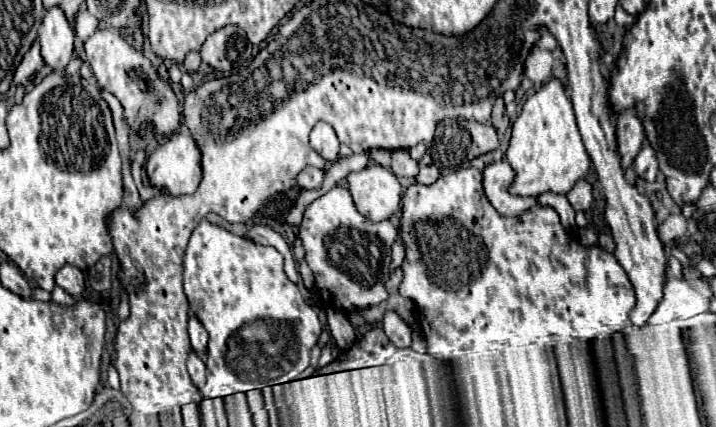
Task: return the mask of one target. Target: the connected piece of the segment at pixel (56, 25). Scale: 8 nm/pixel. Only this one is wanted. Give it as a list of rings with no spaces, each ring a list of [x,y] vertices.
[[[59,5],[47,9],[39,27],[39,43],[45,63],[55,71],[63,71],[73,55],[73,39],[75,31],[63,9],[59,9]]]

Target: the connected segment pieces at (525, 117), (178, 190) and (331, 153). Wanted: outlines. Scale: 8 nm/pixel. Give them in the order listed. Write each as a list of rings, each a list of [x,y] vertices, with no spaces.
[[[553,77],[535,95],[531,95],[521,115],[513,123],[513,135],[505,159],[517,171],[511,187],[513,195],[541,195],[545,191],[567,193],[589,171],[589,155],[579,141],[579,129],[573,113],[573,103],[567,97],[563,83]]]
[[[181,129],[179,133],[171,135],[167,143],[163,143],[159,149],[151,153],[147,159],[147,177],[153,185],[163,187],[165,193],[171,195],[191,195],[199,187],[199,181],[203,177],[203,167],[199,165],[199,145],[195,145],[195,139],[191,137],[189,129]]]
[[[317,123],[311,131],[311,147],[329,163],[335,163],[339,159],[339,139],[331,125]]]

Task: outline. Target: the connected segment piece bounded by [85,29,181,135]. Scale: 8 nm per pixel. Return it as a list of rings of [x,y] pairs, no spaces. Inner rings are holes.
[[[97,29],[85,41],[85,53],[99,87],[113,93],[121,101],[127,125],[131,125],[135,131],[141,131],[143,127],[151,125],[161,135],[167,135],[177,129],[181,115],[173,89],[153,71],[151,63],[143,57],[143,53],[137,51],[131,43],[127,43],[117,31]]]

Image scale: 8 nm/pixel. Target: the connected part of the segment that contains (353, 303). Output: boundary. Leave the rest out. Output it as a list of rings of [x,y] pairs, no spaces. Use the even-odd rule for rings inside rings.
[[[333,187],[305,209],[299,237],[305,247],[305,261],[315,275],[315,289],[327,307],[351,313],[387,299],[385,283],[391,277],[391,247],[399,237],[399,229],[391,219],[373,223],[357,213],[347,187]]]

